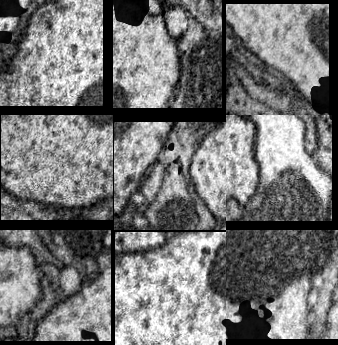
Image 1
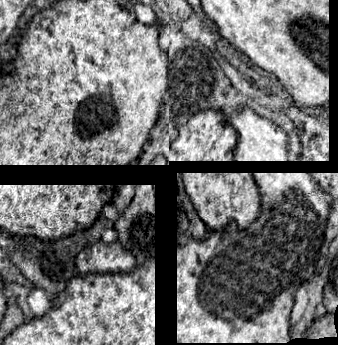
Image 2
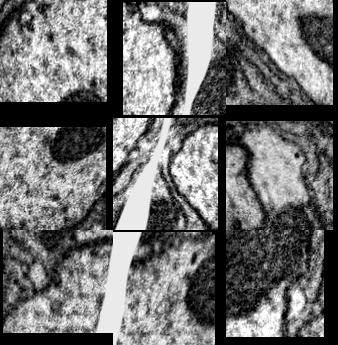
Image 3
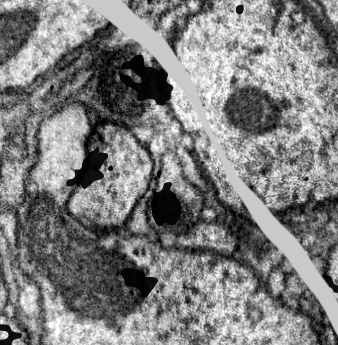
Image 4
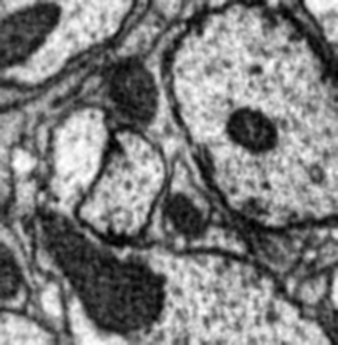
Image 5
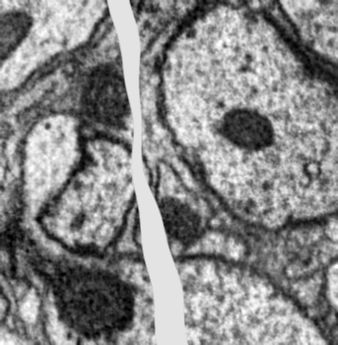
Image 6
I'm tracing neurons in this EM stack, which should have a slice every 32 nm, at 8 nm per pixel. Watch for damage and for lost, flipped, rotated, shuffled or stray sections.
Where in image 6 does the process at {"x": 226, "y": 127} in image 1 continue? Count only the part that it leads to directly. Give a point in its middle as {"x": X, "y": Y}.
{"x": 90, "y": 216}

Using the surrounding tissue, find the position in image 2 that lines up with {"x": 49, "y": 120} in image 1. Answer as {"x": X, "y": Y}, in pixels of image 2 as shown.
{"x": 40, "y": 125}

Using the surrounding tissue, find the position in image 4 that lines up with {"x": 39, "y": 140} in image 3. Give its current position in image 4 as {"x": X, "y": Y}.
{"x": 288, "y": 106}

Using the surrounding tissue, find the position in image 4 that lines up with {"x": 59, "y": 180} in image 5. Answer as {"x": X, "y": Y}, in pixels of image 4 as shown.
{"x": 49, "y": 171}

